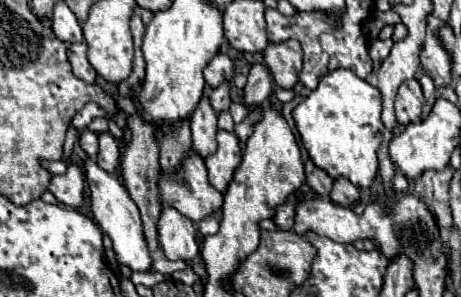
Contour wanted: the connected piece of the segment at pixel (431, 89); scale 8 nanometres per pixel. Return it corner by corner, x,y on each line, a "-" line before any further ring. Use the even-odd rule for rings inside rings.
421,75
419,83
421,83
423,93
425,93
425,105
423,105
423,113
421,113
421,119
425,119
431,113
431,107
435,103
435,85
433,85
433,79
429,75

